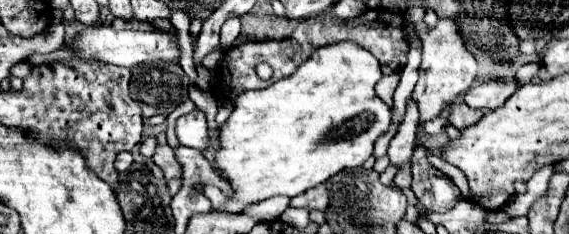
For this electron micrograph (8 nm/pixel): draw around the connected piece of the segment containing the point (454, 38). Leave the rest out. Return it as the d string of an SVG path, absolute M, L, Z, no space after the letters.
M439 19L435 27L425 25L423 21L415 23L415 33L423 41L423 61L419 67L419 81L415 85L413 97L419 105L421 121L429 121L439 117L449 107L451 101L455 101L473 85L477 61L465 47L465 39L453 19Z

